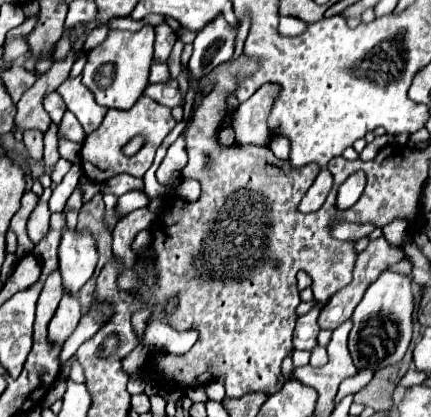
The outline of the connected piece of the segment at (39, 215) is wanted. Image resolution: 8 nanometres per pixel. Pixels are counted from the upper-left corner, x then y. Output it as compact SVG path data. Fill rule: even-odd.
M46 188L43 194L40 196L38 205L34 209L34 213L30 215L28 219L28 237L30 241L36 245L40 243L42 235L46 235L46 227L48 227L48 221L46 221L46 203L48 203L49 198L51 197L52 189Z

